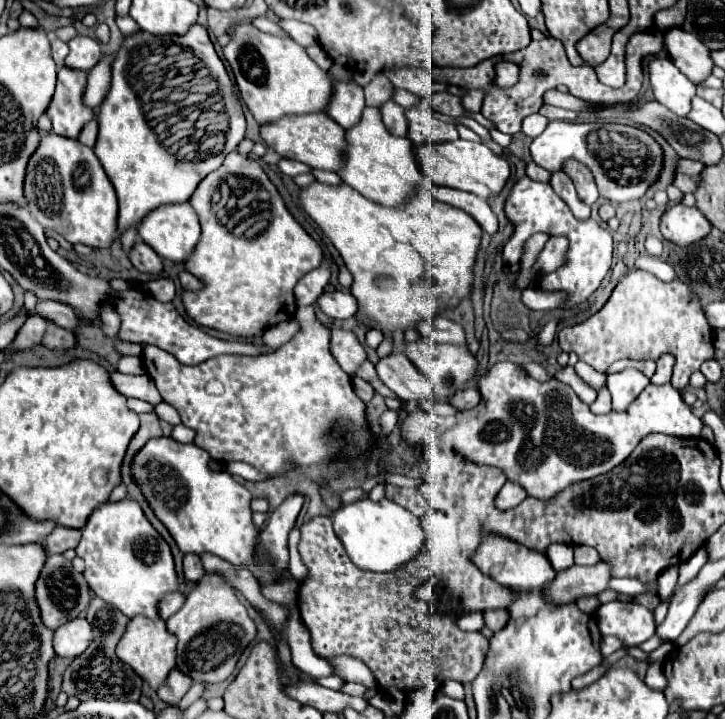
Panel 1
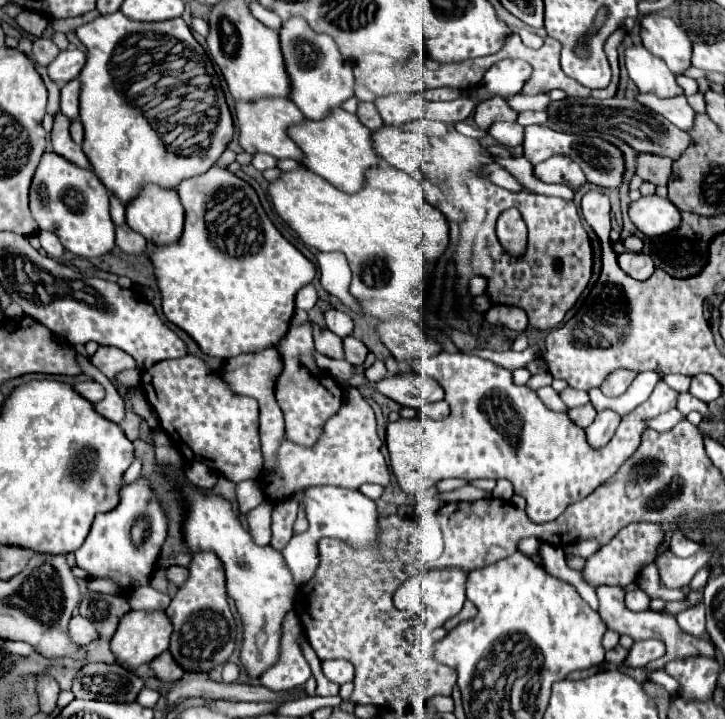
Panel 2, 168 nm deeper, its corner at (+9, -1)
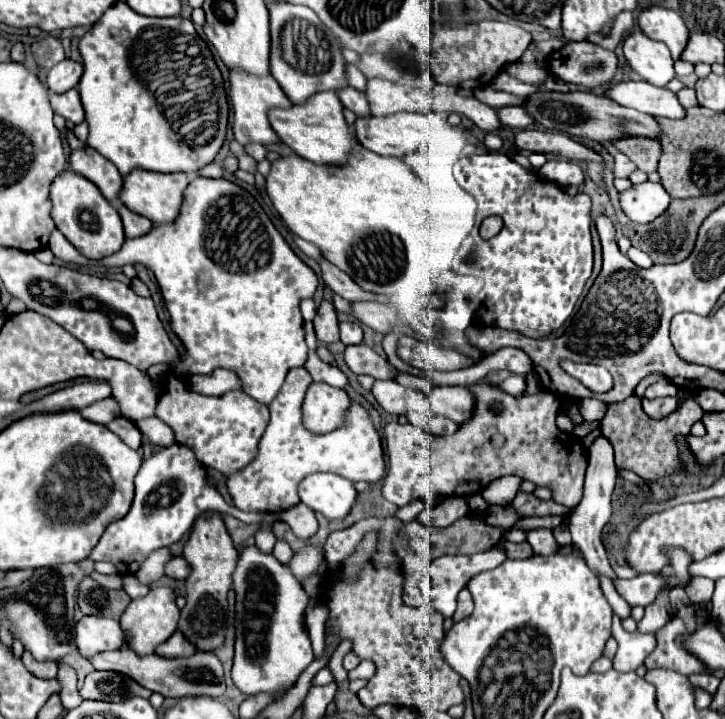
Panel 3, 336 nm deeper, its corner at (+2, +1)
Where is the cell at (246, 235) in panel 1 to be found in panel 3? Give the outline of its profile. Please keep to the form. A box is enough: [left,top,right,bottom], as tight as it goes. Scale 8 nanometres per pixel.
[47,178,317,404]

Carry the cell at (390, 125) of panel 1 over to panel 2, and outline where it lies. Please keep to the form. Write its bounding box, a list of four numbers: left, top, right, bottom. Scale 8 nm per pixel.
[356,102,384,132]

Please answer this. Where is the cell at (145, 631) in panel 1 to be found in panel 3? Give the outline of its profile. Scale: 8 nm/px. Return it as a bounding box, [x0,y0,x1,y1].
[119,586,179,654]

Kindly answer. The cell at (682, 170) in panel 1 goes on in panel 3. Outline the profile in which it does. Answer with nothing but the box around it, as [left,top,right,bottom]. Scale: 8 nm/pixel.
[613,138,661,172]

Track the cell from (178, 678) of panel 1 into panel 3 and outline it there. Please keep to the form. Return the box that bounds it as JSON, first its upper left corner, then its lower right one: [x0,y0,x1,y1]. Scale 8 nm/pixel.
[155,630,195,658]

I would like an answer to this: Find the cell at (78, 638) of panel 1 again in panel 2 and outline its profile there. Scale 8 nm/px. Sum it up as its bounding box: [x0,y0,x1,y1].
[68,616,98,646]

